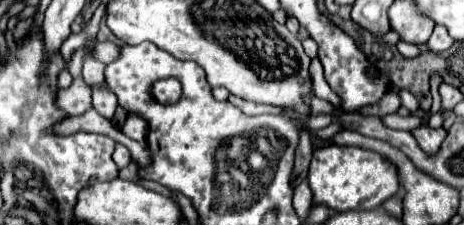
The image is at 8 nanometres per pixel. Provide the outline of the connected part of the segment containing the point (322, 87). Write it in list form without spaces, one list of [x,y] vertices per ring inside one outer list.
[[[313,60],[313,62],[311,62],[311,78],[313,78],[313,84],[315,84],[315,86],[313,86],[315,96],[331,102],[331,104],[337,106],[337,108],[341,108],[341,98],[339,98],[339,94],[335,94],[335,92],[331,90],[331,86],[325,82],[323,74],[319,72],[319,68],[321,68],[321,62],[319,62],[319,60]]]

